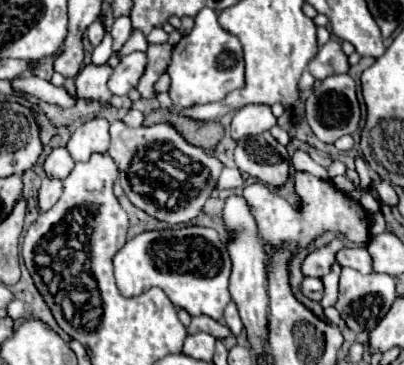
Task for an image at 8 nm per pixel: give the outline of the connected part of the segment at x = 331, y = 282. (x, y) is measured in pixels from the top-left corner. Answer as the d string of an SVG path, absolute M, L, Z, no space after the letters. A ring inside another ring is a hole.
M334 264L332 270L322 278L324 284L324 296L320 300L320 306L332 306L336 302L336 294L338 294L338 276L340 276L340 266Z

